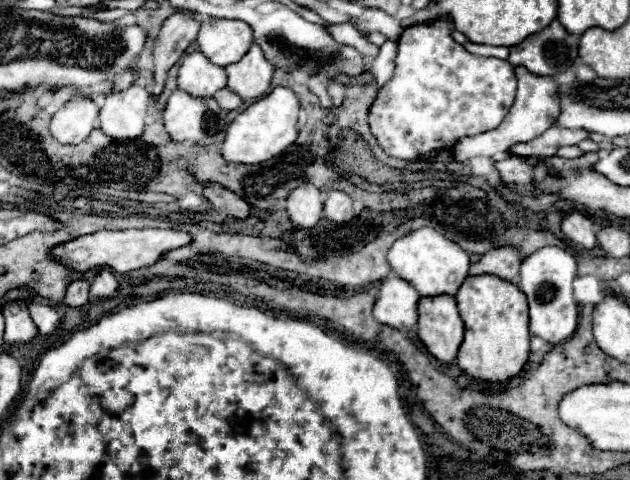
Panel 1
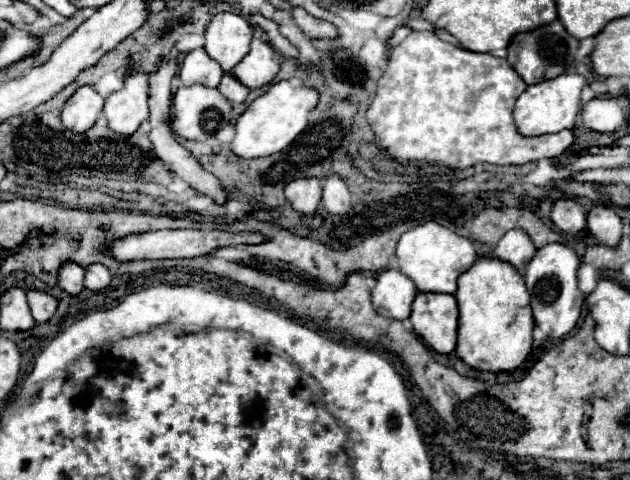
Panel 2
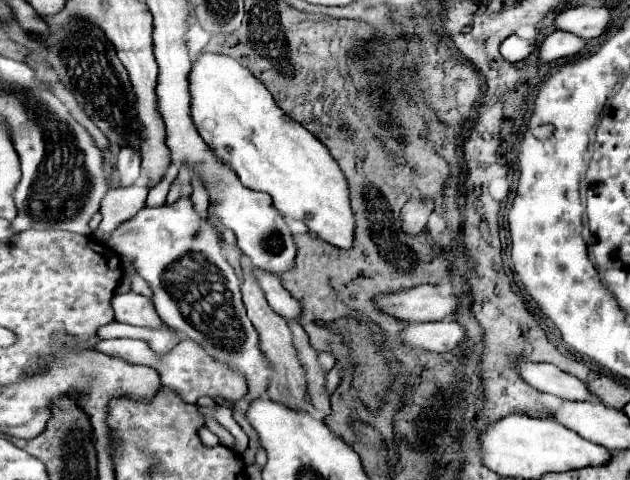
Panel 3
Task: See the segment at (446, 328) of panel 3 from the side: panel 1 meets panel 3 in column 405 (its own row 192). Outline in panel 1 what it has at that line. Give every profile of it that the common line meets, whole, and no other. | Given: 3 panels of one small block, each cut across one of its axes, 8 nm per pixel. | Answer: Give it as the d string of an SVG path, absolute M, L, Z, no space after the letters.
M330 190L324 202L324 218L336 224L344 224L348 220L354 218L354 208L352 208L352 200L348 194L340 192L340 190Z

